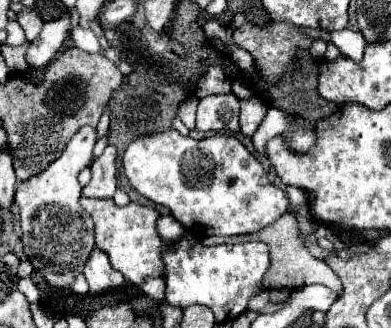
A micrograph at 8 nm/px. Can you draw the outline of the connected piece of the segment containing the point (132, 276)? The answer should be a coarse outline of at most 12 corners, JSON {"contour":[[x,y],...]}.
{"contour":[[82,198],[96,246],[140,286],[162,278],[160,214],[130,202]]}

